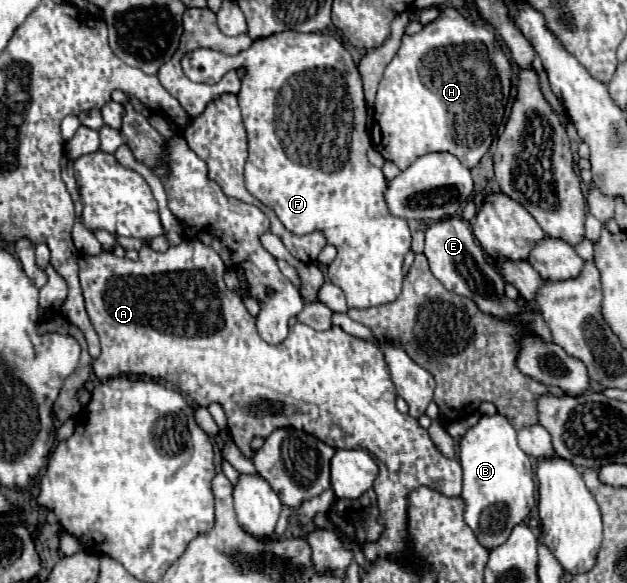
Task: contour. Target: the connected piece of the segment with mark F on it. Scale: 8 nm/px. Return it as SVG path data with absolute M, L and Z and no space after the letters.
M282 31L276 35L268 35L268 39L256 39L248 49L236 53L236 55L226 55L220 51L212 49L194 49L184 55L182 59L182 69L192 79L198 83L218 83L224 73L230 67L244 67L246 75L242 79L242 89L238 93L238 103L242 111L242 121L246 127L246 137L248 137L248 161L246 161L246 189L266 207L270 207L278 219L284 223L284 227L296 235L304 235L304 229L322 229L328 243L332 243L338 249L336 259L330 263L328 277L334 285L338 285L348 301L348 307L354 309L368 309L376 305L386 305L392 303L400 291L402 291L402 259L410 251L410 229L404 219L396 219L394 215L388 215L388 205L384 199L384 191L388 187L382 171L378 167L372 167L366 159L366 151L370 147L370 139L366 135L366 105L364 105L364 93L362 93L362 79L358 73L358 67L350 55L350 51L334 37L334 35L322 35L322 33L298 33L298 31Z

